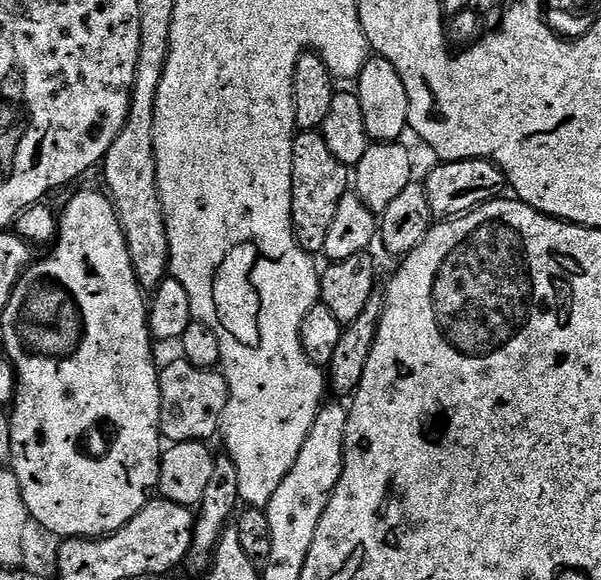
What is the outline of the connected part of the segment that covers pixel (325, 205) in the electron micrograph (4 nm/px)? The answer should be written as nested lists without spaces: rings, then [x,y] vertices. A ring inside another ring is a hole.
[[[319,130],[300,132],[292,141],[292,229],[296,231],[296,241],[303,252],[323,253],[338,202],[342,202],[349,188],[349,169],[330,154],[323,134]]]

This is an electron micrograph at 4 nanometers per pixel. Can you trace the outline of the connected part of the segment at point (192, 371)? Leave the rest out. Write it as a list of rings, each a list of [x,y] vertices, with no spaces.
[[[177,358],[173,364],[163,365],[162,371],[160,372],[160,435],[163,437],[165,441],[171,442],[172,444],[185,444],[186,442],[190,442],[191,440],[198,440],[201,442],[211,441],[211,436],[214,437],[219,433],[220,423],[222,422],[222,414],[226,410],[226,406],[228,405],[228,383],[226,382],[226,378],[224,377],[223,371],[213,370],[210,368],[200,369],[196,368],[191,364],[190,361],[185,360],[183,358]]]

